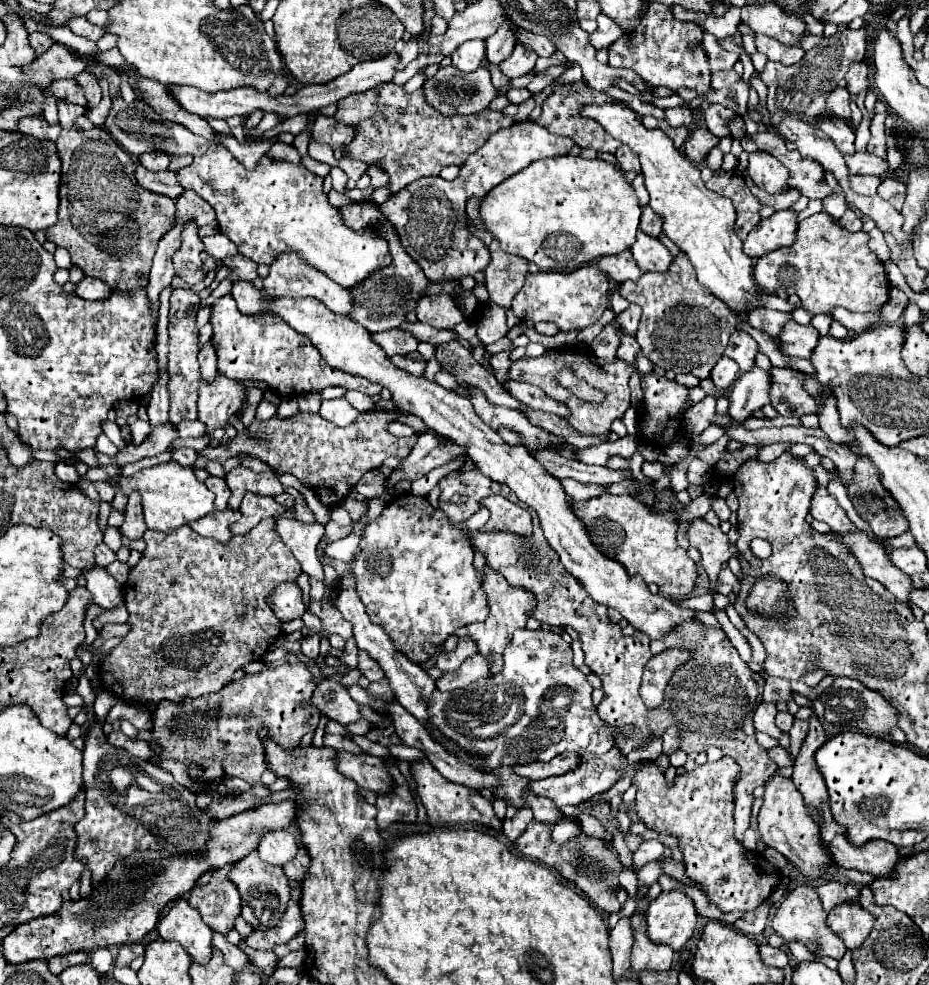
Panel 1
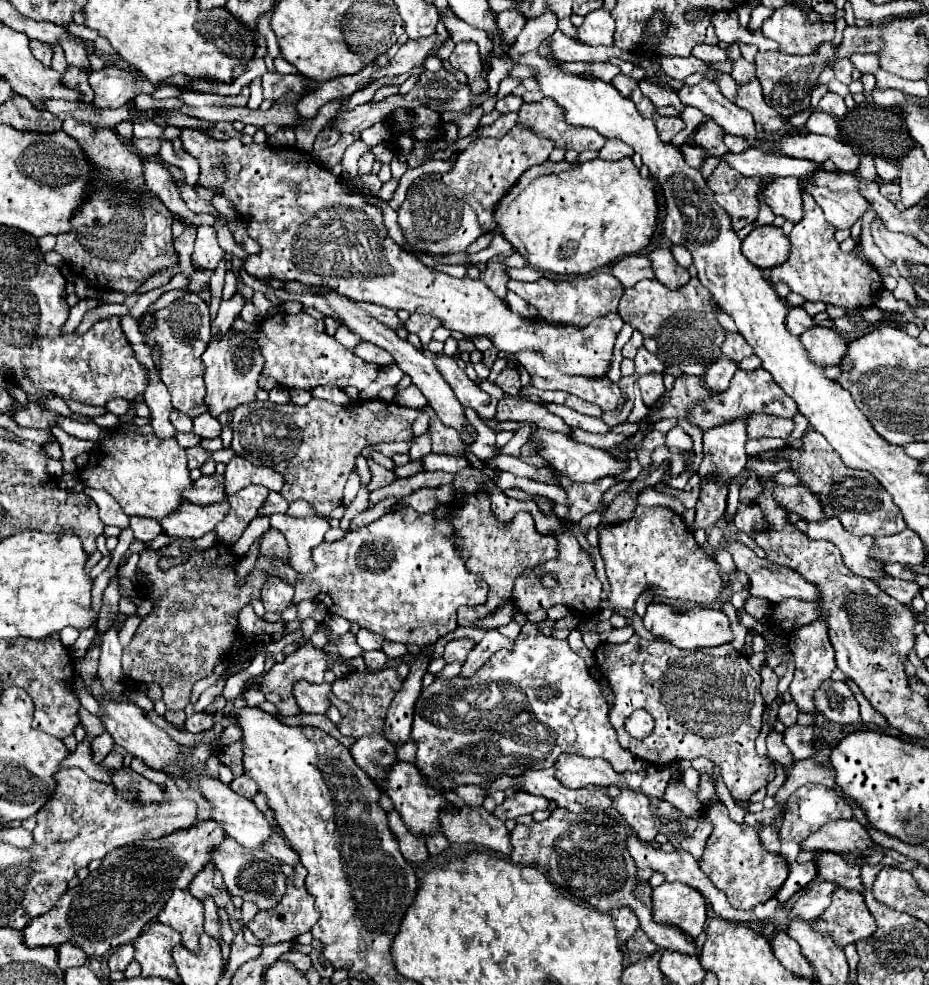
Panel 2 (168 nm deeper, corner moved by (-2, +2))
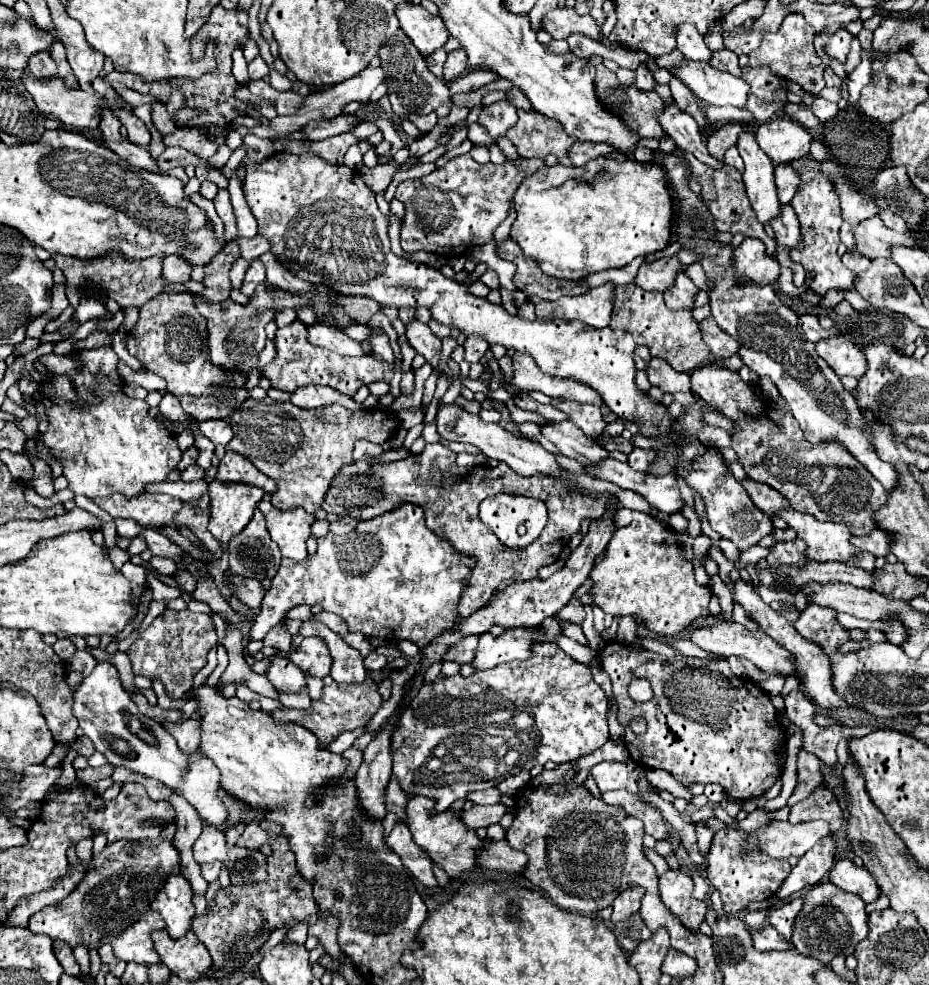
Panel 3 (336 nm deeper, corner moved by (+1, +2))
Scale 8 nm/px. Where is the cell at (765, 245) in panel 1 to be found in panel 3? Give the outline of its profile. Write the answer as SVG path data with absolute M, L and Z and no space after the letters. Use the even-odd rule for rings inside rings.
M745 237L733 253L733 265L739 281L757 281L759 285L775 283L779 277L779 261L767 255L765 245L759 239Z

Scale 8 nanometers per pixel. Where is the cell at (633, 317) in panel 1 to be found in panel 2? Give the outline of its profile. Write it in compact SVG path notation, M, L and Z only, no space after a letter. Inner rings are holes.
M634 331L632 339L622 347L622 357L634 359L634 355L636 355L636 351L638 351L640 347L642 347L642 335L640 335L640 331Z

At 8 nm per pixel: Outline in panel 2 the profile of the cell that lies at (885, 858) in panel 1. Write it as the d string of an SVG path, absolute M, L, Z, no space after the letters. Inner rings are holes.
M854 819L850 821L832 821L828 825L822 825L816 833L808 835L804 841L800 841L802 851L860 851L872 845L872 839L868 837L868 831Z

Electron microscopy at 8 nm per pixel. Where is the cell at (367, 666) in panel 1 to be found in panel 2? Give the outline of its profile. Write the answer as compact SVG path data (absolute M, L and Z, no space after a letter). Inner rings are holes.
M368 651L368 653L364 653L364 661L370 671L380 671L388 659L386 659L384 651Z

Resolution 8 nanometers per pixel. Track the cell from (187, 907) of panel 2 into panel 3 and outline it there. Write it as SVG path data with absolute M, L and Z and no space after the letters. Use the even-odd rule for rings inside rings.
M169 875L165 889L161 889L151 905L151 909L157 911L167 923L167 933L173 939L181 939L191 929L191 919L195 917L191 897L193 889L183 875Z

